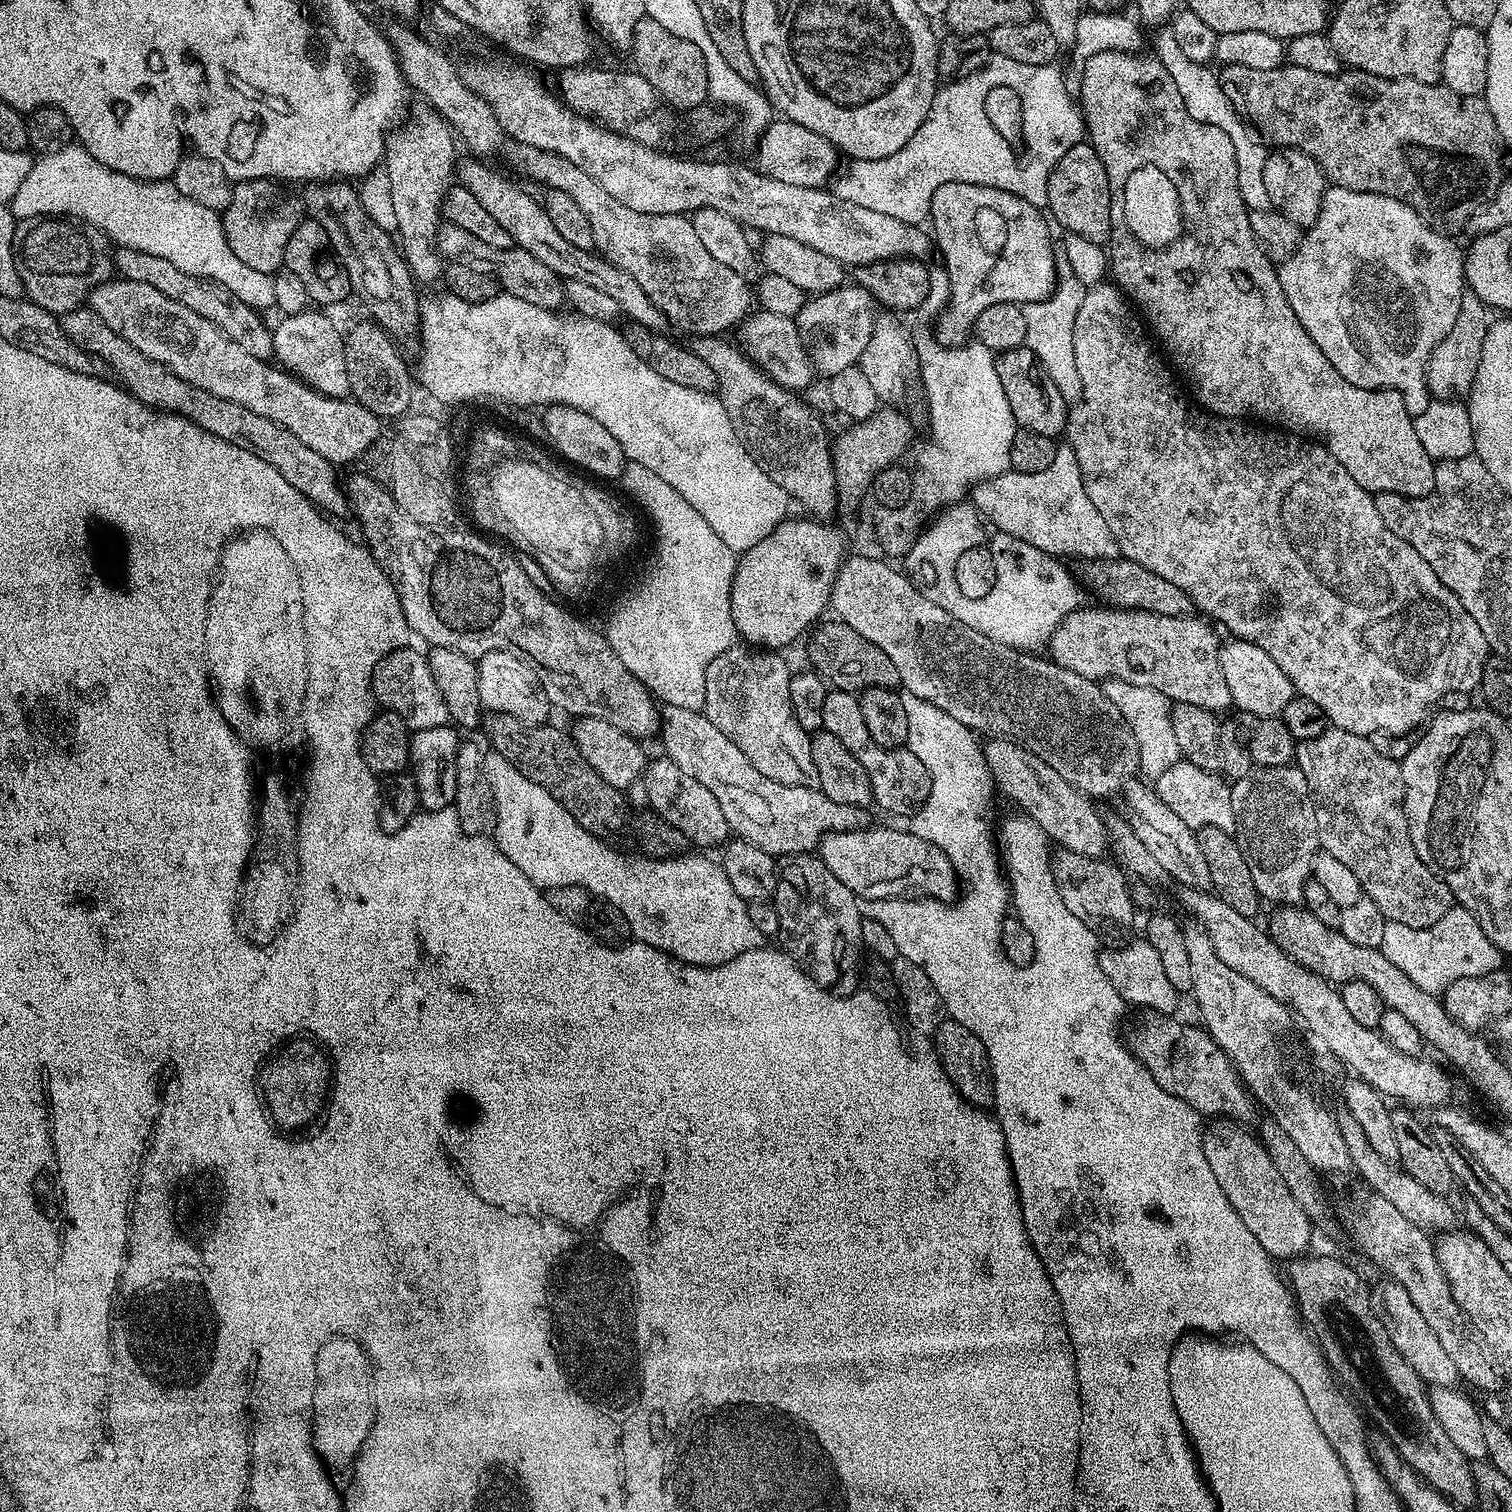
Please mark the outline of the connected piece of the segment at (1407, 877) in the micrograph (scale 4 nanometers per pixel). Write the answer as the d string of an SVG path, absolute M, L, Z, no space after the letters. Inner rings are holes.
M1327 727L1322 734L1318 734L1318 738L1310 738L1309 740L1301 740L1297 743L1294 753L1295 763L1302 770L1302 774L1308 783L1308 795L1312 797L1312 805L1316 807L1316 834L1318 844L1323 851L1330 853L1334 858L1338 858L1338 862L1343 862L1350 874L1354 874L1354 878L1358 878L1363 895L1369 896L1376 905L1378 910L1384 915L1385 921L1396 924L1405 924L1405 929L1419 930L1428 928L1434 922L1438 922L1448 913L1449 908L1453 907L1452 892L1446 886L1446 882L1442 882L1436 873L1431 872L1429 868L1422 862L1422 858L1418 858L1418 854L1414 850L1414 846L1410 842L1410 830L1408 829L1408 820L1404 817L1404 783L1402 782L1402 770L1400 769L1400 760L1394 758L1391 760L1388 756L1383 756L1378 749L1372 745L1373 741L1367 736L1359 736L1353 732L1347 732L1341 728Z

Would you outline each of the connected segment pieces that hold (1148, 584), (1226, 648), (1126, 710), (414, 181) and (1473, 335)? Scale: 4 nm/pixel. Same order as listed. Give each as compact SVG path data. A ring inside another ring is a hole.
M1089 559L1083 566L1084 580L1088 588L1096 596L1101 596L1103 603L1118 608L1138 608L1153 612L1154 614L1166 614L1167 616L1187 616L1193 611L1192 600L1174 582L1166 582L1166 578L1146 570L1146 566L1138 566L1138 562L1115 559Z
M1228 638L1228 641L1225 639L1220 645L1220 666L1222 678L1226 678L1226 687L1230 689L1232 703L1240 712L1279 717L1286 702L1292 700L1294 689L1290 678L1282 674L1278 664L1274 662L1274 658L1270 658L1270 654L1266 654L1266 650L1250 642L1235 638Z
M1111 678L1102 684L1106 698L1118 706L1122 718L1132 734L1132 742L1138 750L1140 759L1139 771L1145 777L1155 778L1162 775L1170 766L1177 764L1182 758L1178 750L1178 741L1174 739L1174 726L1170 715L1170 701L1158 690L1146 686L1134 686L1125 680Z
M423 111L413 116L411 113L399 127L387 133L382 157L382 167L390 178L395 231L400 232L398 247L404 253L413 279L420 286L439 281L442 276L442 257L436 247L436 235L442 223L444 195L454 183L457 144L452 129L437 112Z
M1466 288L1450 333L1442 338L1442 342L1435 347L1431 358L1428 359L1428 390L1435 399L1453 399L1469 391L1474 374L1477 373L1478 362L1481 361L1482 342L1485 341L1489 323L1490 312L1487 305L1481 302L1472 289Z

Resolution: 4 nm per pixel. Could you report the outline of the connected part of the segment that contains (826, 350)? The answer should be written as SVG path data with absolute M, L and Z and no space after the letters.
M855 282L808 298L794 319L800 337L812 358L813 369L824 378L831 378L859 361L866 342L870 340L878 315L878 303L868 291Z

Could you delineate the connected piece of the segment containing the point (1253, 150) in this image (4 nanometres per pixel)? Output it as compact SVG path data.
M1161 27L1157 32L1160 33L1156 36L1154 55L1162 62L1162 66L1166 66L1166 74L1174 78L1174 86L1178 86L1182 102L1186 102L1190 118L1206 122L1210 126L1218 126L1218 130L1222 130L1222 134L1230 134L1230 142L1234 142L1234 158L1238 162L1238 190L1244 199L1244 207L1249 210L1267 209L1272 199L1264 182L1264 166L1268 157L1265 145L1255 135L1250 134L1245 121L1232 109L1232 104L1220 88L1219 75L1215 71L1211 72L1211 67L1190 62L1190 58L1186 58L1186 54L1178 46L1171 27Z

